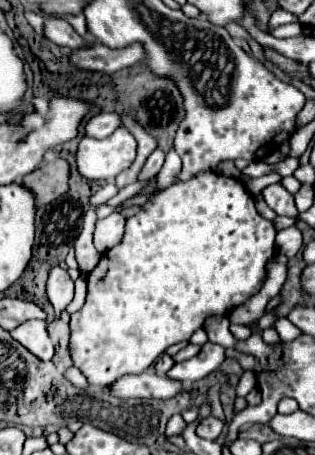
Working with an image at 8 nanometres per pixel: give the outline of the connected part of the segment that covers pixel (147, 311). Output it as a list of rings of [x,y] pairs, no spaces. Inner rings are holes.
[[[201,171],[185,183],[167,187],[127,219],[121,243],[105,251],[97,267],[87,275],[85,305],[71,315],[69,323],[75,367],[99,389],[105,389],[121,375],[145,371],[167,347],[189,341],[207,317],[225,317],[259,293],[267,281],[267,265],[277,251],[275,235],[273,221],[257,213],[251,193],[239,179]]]

